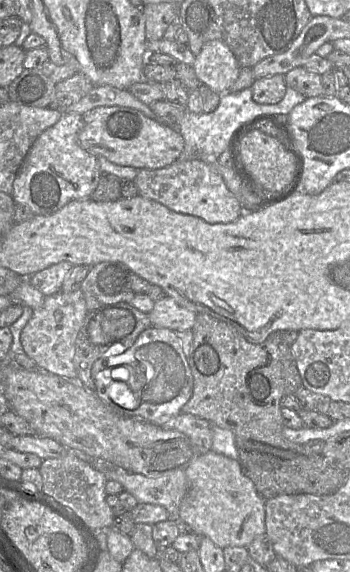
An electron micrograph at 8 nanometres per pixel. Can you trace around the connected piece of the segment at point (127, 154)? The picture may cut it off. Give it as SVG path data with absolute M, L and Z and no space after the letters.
M101 106L84 113L82 117L84 126L78 134L80 147L117 165L161 169L173 164L185 147L184 138L176 128L149 119L133 108Z

